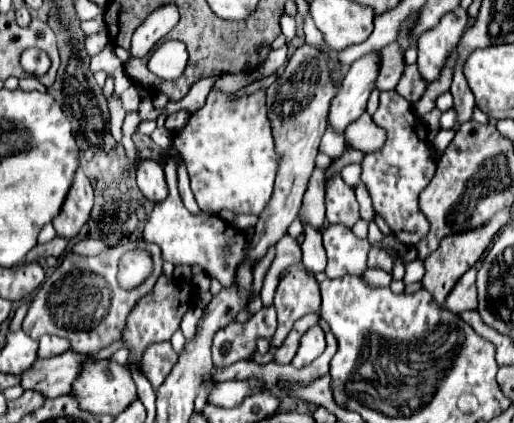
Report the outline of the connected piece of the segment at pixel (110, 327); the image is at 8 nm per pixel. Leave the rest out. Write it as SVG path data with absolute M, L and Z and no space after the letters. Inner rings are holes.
M143 239L139 243L123 243L109 247L105 253L101 253L101 257L79 257L75 253L67 253L59 263L59 267L53 271L53 275L39 287L25 315L23 331L35 341L41 335L65 337L71 341L71 347L79 353L93 353L101 347L107 347L119 339L125 319L133 309L135 301L139 301L143 295L147 295L153 289L157 277L161 275L161 265L163 261L157 245L149 245ZM133 247L135 249L141 247L151 253L153 273L137 289L125 291L119 287L117 269L123 253L131 251Z

